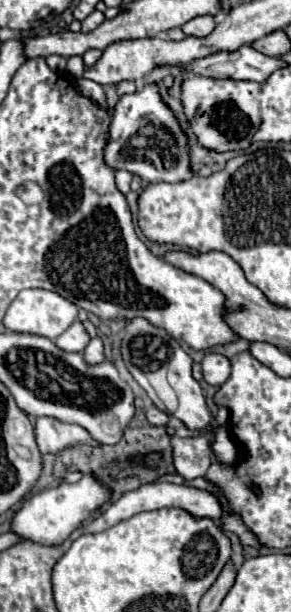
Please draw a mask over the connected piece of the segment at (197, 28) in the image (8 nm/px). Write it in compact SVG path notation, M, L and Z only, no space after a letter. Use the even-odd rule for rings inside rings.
M197 16L193 20L189 20L183 26L183 32L187 36L197 36L197 38L205 38L213 32L213 26L217 26L217 22L211 16Z

